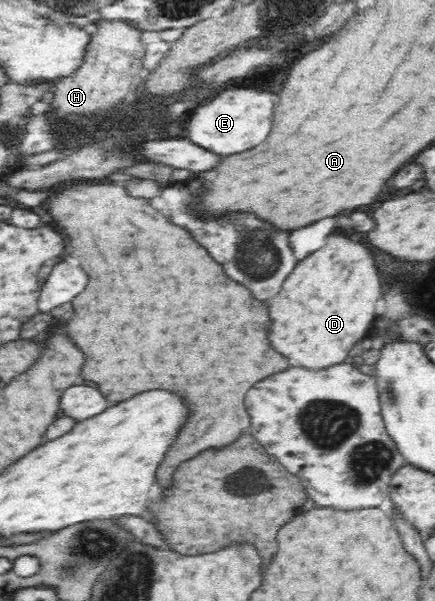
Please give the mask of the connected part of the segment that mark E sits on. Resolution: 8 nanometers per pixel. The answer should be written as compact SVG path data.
M229 89L207 101L205 105L198 104L195 113L188 117L187 133L185 137L204 149L212 150L221 157L235 155L239 151L251 149L253 145L261 143L269 129L271 117L275 109L275 95L269 91L257 89Z

